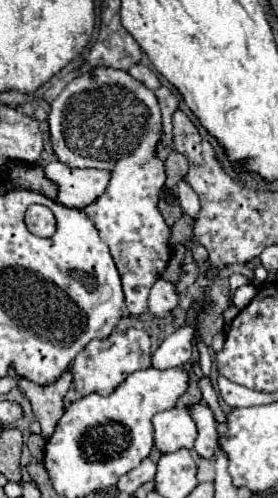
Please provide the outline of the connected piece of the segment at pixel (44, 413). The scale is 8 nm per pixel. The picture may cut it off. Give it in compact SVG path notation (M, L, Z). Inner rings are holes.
M66 371L56 383L40 387L30 383L28 379L18 381L18 389L28 397L34 417L42 427L42 437L50 439L54 433L54 423L62 417L64 411L64 395L72 385L72 371Z

